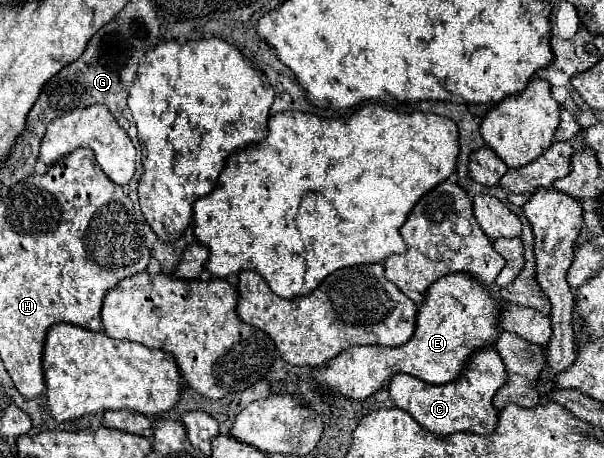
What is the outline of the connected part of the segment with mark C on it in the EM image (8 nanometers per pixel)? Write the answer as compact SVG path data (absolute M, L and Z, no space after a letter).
M489 349L489 353L473 355L467 363L467 369L463 371L463 377L447 385L429 385L413 375L397 373L389 381L389 395L399 409L411 413L415 421L419 421L435 435L445 437L457 431L489 435L495 431L499 421L497 409L493 407L493 397L507 383L507 379L509 375L499 353L495 349Z

